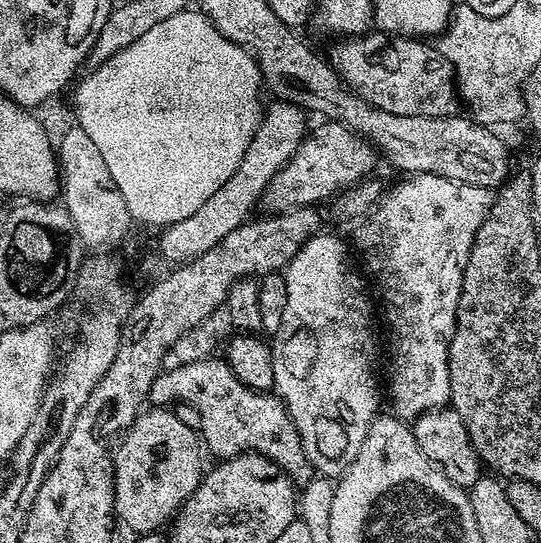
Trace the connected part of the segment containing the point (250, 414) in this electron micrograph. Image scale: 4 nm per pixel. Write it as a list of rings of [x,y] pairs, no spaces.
[[[222,357],[202,358],[193,364],[181,364],[181,368],[163,370],[153,380],[149,398],[155,404],[191,402],[192,408],[199,413],[198,429],[201,434],[203,429],[207,446],[216,454],[216,459],[235,458],[239,454],[263,454],[296,484],[306,484],[313,477],[311,462],[305,456],[305,448],[301,448],[301,436],[282,398],[241,384],[231,365]]]

